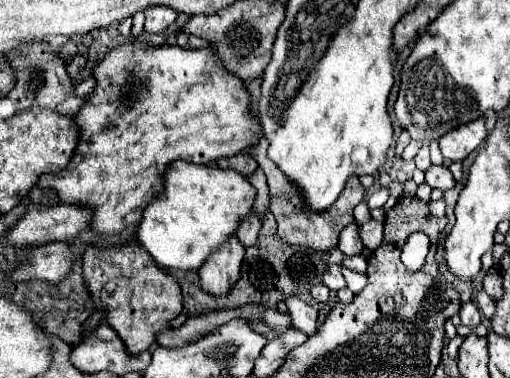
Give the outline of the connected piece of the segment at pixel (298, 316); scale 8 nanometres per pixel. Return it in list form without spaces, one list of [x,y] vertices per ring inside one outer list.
[[[289,296],[283,300],[289,308],[291,320],[293,320],[293,328],[305,332],[307,336],[311,336],[317,330],[317,310],[307,304],[305,300],[301,300],[299,296]]]

